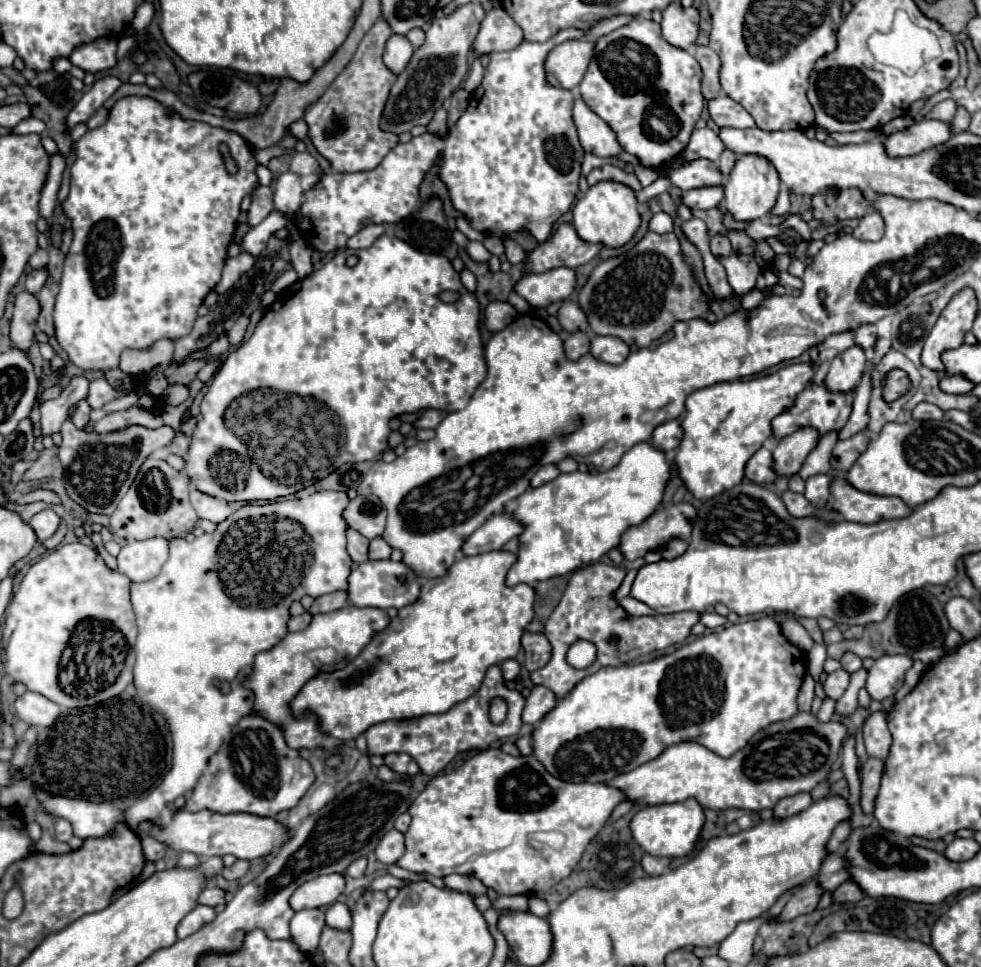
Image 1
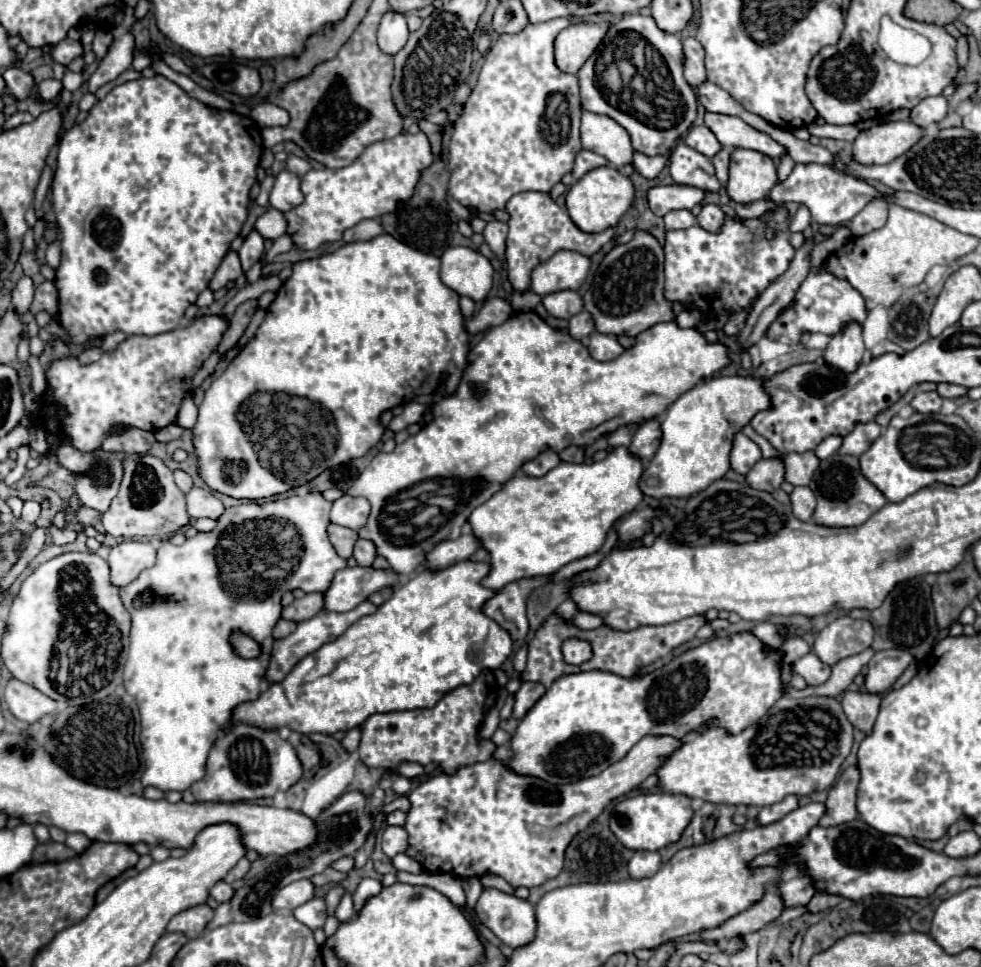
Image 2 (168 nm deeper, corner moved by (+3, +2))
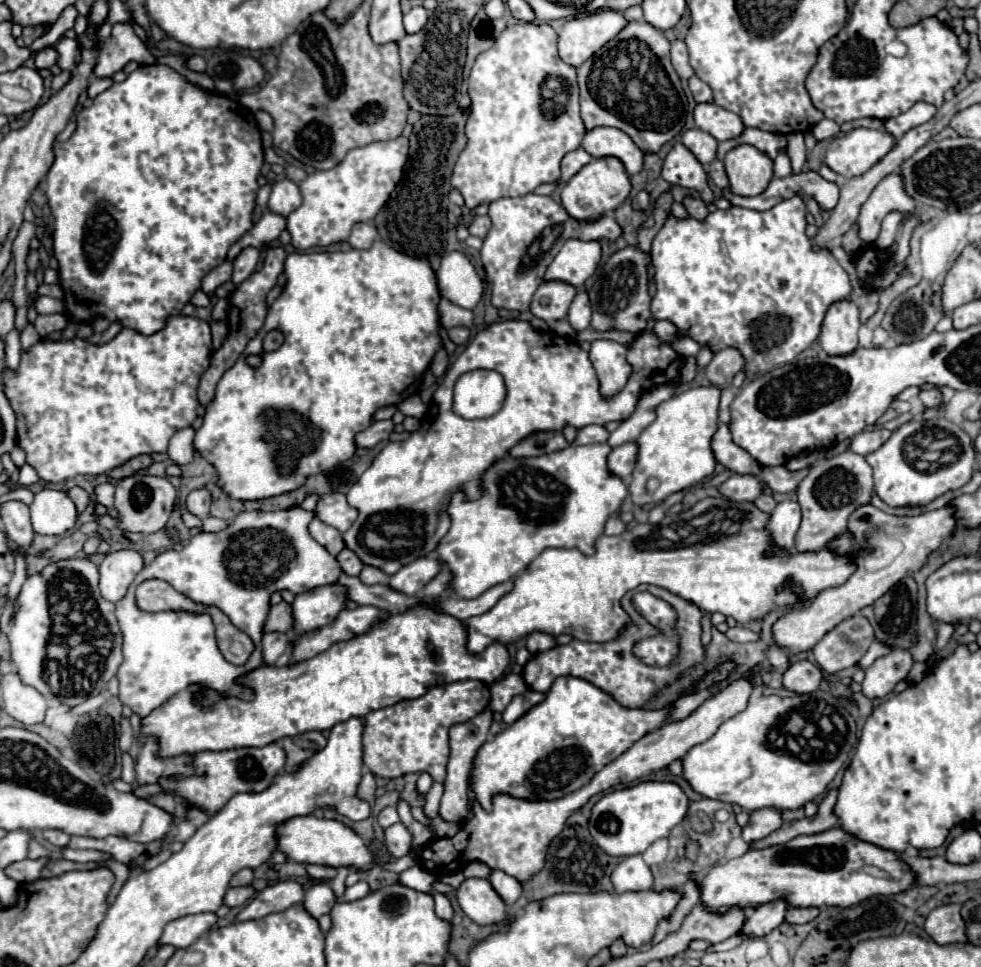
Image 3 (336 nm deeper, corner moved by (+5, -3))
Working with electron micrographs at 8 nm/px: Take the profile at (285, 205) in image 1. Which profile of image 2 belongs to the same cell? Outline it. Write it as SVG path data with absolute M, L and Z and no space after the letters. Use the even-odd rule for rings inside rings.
M281 171L275 177L275 185L271 189L269 203L271 203L271 207L275 207L283 213L301 205L303 203L303 193L299 189L299 177L293 175L291 171Z

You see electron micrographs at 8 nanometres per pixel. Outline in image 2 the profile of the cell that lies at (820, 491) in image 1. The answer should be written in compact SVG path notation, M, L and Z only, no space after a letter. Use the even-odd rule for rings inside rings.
M795 487L793 493L789 495L791 499L791 511L799 521L809 521L813 515L813 507L815 507L815 499L813 499L813 491L809 491L809 487Z

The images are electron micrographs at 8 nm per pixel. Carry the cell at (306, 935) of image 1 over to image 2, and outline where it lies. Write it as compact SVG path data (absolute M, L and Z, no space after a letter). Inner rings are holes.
M313 897L311 901L299 905L293 915L305 923L309 929L317 929L323 927L325 919L327 919L327 907L325 907L325 899L323 897Z

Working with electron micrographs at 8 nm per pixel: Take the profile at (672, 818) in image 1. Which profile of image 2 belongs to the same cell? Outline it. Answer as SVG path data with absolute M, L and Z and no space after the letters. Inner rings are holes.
M665 791L659 793L639 793L635 797L627 797L615 805L609 817L609 829L617 837L617 841L633 851L657 851L669 843L675 843L683 829L689 825L693 817L691 799L687 795L669 795Z

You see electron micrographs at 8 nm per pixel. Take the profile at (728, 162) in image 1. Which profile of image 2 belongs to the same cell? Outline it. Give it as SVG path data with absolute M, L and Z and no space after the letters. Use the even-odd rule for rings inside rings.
M719 151L713 159L711 159L713 167L715 167L715 175L719 179L721 185L727 185L727 167L729 167L729 153L727 151Z

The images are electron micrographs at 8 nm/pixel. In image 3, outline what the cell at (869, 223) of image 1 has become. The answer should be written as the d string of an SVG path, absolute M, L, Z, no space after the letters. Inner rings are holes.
M889 174L883 178L877 188L871 192L867 202L861 206L861 214L857 220L859 226L859 238L867 244L875 242L879 236L881 220L887 212L899 210L899 212L913 212L915 202L905 194L903 180L899 174Z

